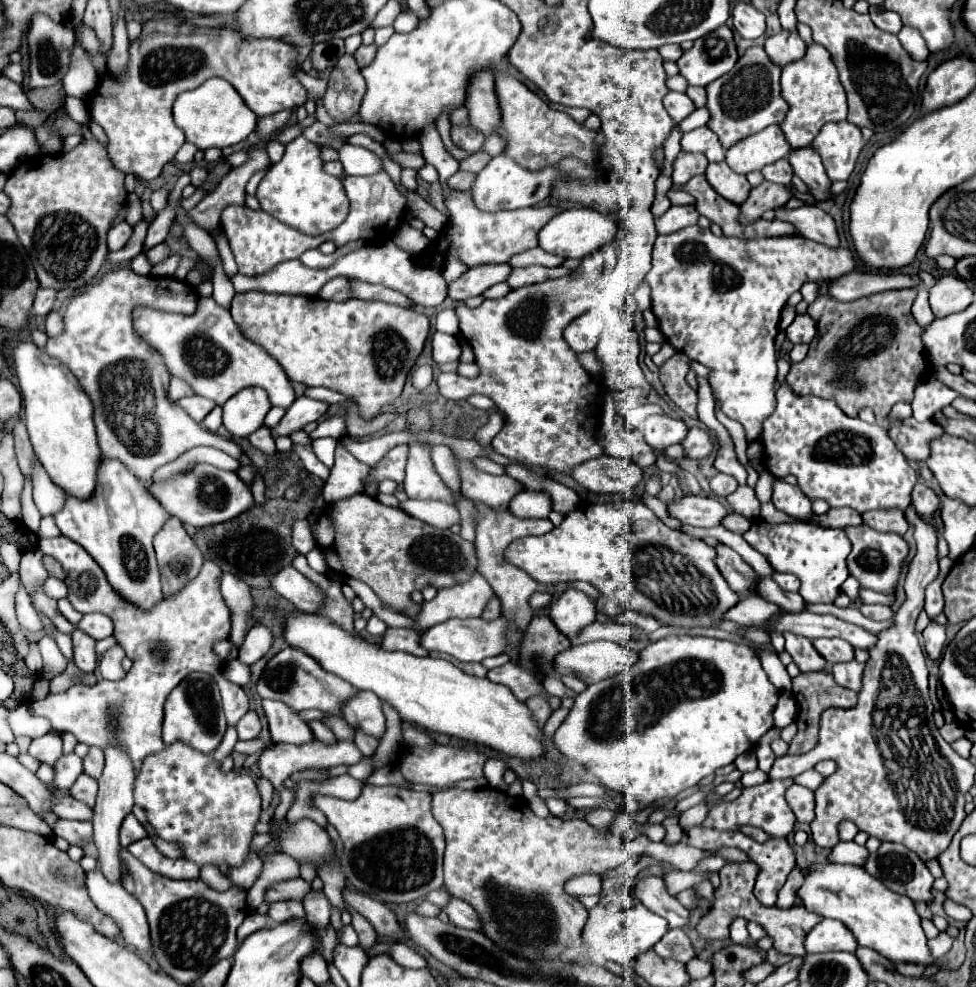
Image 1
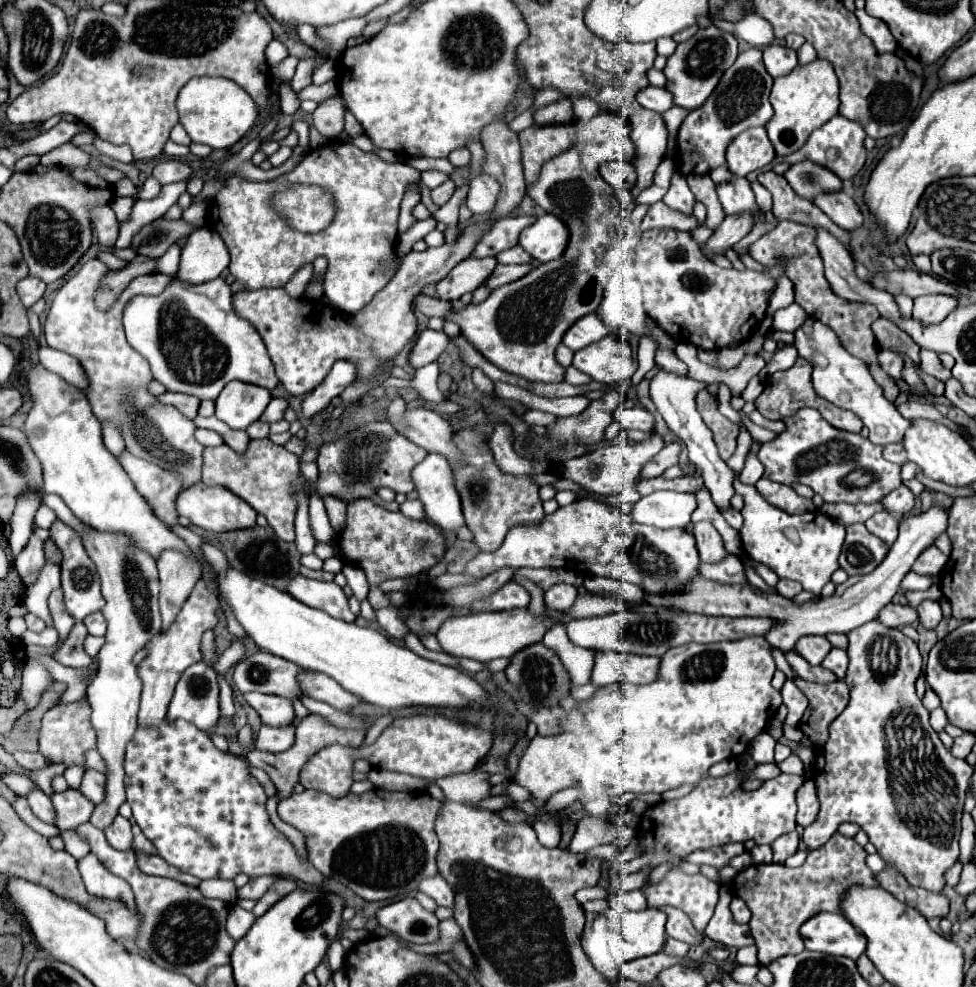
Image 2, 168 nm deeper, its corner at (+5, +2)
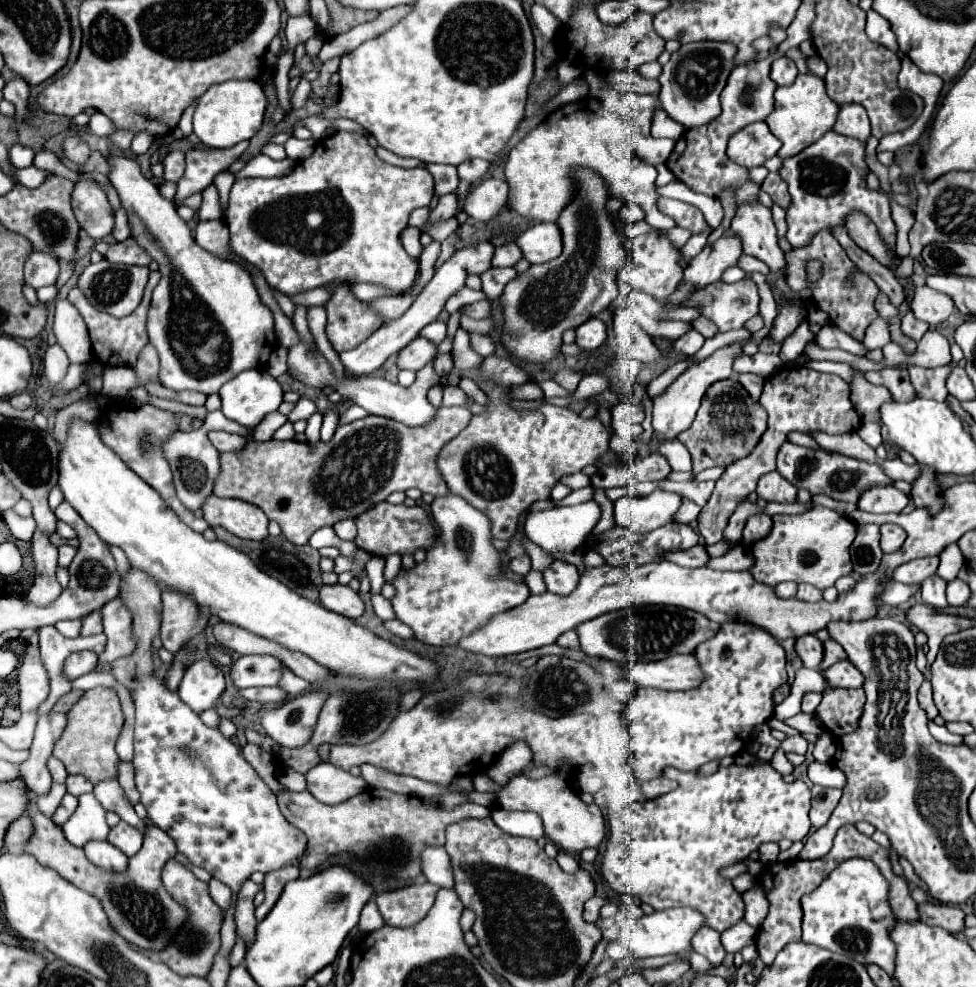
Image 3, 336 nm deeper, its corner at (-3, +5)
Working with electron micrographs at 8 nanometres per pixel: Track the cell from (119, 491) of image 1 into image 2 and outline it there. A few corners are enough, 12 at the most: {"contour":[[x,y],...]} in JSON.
{"contour":[[82,535],[100,571],[106,643],[86,691],[106,829],[126,801],[124,753],[142,681],[132,657],[162,631],[158,569],[124,535]]}

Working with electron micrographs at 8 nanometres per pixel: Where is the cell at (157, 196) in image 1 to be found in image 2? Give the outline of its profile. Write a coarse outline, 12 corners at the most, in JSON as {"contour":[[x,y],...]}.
{"contour":[[164,159],[152,171],[162,185],[186,181],[192,165]]}

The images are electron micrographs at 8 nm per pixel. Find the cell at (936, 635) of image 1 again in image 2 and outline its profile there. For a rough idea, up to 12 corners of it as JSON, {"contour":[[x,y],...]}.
{"contour":[[924,599],[918,607],[920,623],[934,629],[942,619],[938,601]]}

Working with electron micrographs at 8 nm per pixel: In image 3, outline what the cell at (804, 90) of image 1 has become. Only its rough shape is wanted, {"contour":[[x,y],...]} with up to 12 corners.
{"contour":[[816,74],[780,86],[766,118],[790,158],[830,132],[840,106]]}

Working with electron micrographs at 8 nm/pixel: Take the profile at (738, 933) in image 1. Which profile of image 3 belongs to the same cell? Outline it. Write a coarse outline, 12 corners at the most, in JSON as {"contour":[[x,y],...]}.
{"contour":[[762,886],[744,892],[744,920],[758,928],[768,912]]}

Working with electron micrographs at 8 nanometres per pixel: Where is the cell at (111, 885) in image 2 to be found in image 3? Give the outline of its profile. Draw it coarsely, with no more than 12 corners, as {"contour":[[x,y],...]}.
{"contour":[[88,842],[86,858],[104,872],[126,872],[128,856],[108,842]]}

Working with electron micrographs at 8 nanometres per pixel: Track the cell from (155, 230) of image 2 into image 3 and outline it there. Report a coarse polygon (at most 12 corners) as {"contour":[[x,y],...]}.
{"contour":[[134,238],[112,242],[110,262],[148,266],[148,252]]}

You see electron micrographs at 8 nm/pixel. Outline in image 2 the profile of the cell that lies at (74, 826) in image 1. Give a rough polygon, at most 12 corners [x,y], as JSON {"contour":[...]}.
{"contour":[[34,783],[28,803],[36,817],[54,821],[50,797]]}

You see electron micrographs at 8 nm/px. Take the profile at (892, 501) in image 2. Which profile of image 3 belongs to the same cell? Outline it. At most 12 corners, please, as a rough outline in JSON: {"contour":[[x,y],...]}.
{"contour":[[894,486],[866,490],[858,508],[890,514],[908,506],[908,496]]}

